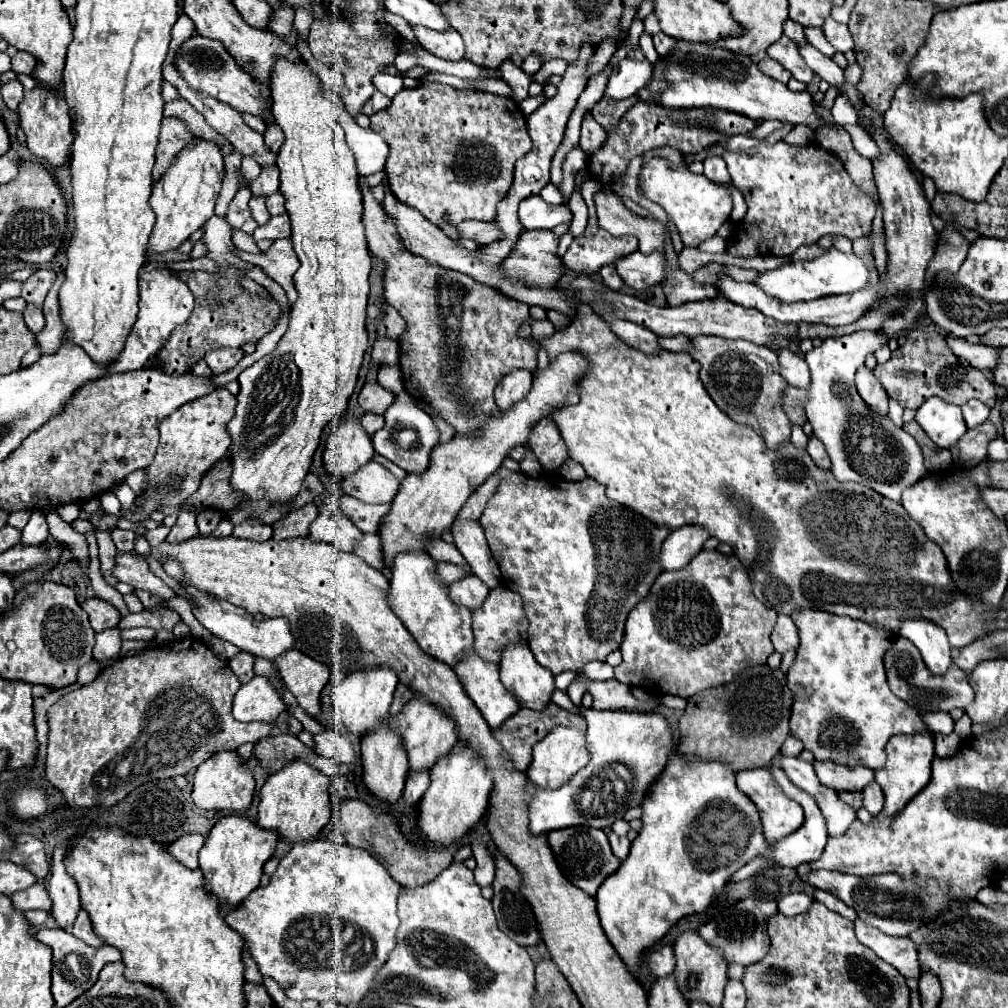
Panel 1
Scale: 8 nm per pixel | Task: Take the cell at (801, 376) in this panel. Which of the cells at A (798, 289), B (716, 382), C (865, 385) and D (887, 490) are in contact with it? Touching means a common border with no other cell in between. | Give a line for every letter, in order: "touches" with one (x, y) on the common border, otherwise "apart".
A: apart
B: touches (779, 370)
C: apart
D: touches (808, 370)

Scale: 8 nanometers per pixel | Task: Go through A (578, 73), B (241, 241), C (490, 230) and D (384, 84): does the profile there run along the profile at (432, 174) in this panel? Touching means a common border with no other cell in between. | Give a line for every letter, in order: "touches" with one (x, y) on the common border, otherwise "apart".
A: touches (514, 167)
B: apart
C: touches (476, 220)
D: touches (397, 92)

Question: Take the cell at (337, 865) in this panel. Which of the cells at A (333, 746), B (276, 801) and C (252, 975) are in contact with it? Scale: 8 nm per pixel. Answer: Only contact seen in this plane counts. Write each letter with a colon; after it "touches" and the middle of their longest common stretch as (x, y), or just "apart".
A: apart
B: touches (304, 842)
C: touches (254, 960)

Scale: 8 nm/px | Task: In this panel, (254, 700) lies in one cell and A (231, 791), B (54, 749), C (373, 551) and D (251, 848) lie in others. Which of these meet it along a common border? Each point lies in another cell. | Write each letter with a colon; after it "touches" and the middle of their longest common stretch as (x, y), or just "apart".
A: apart
B: touches (244, 721)
C: apart
D: apart

